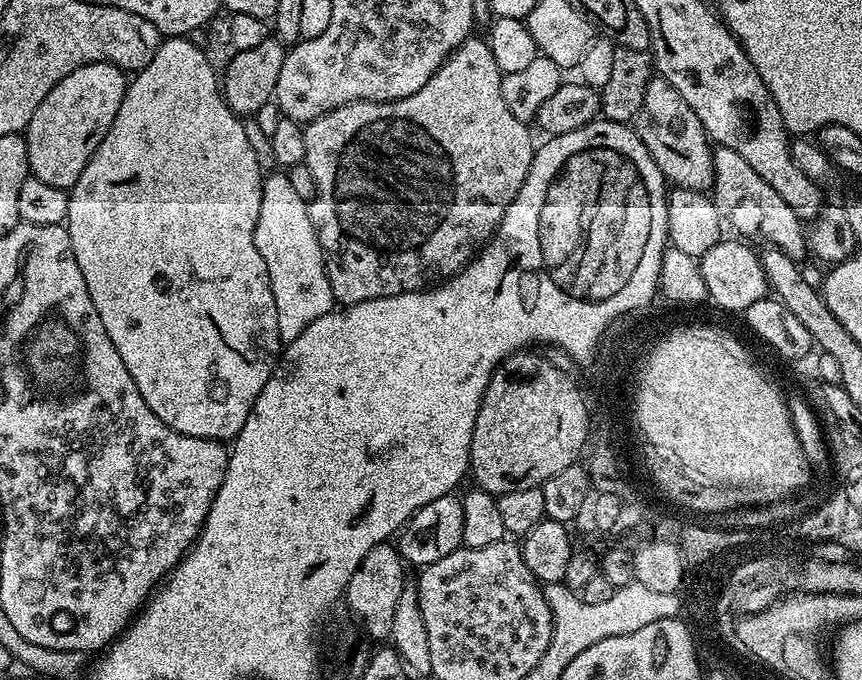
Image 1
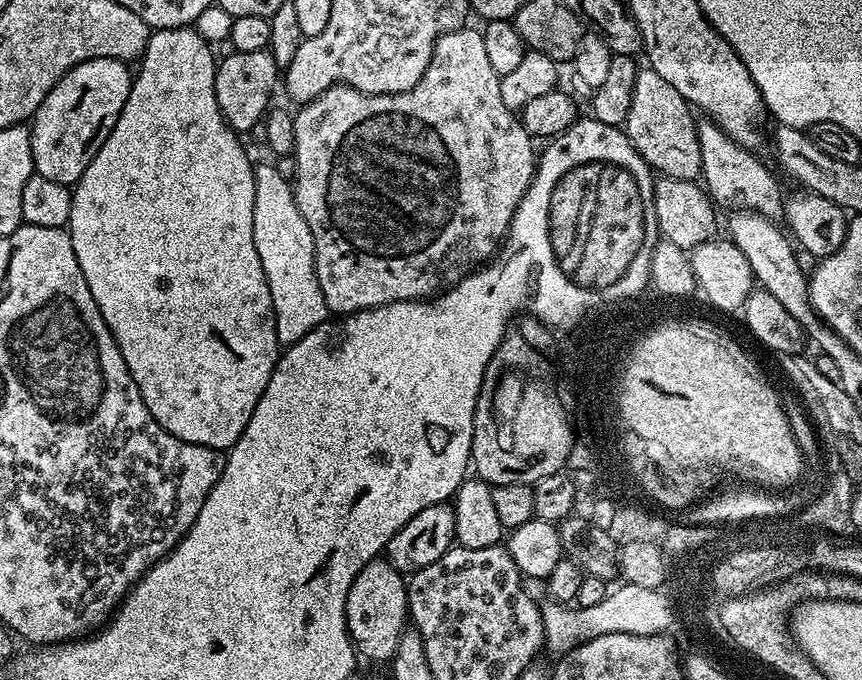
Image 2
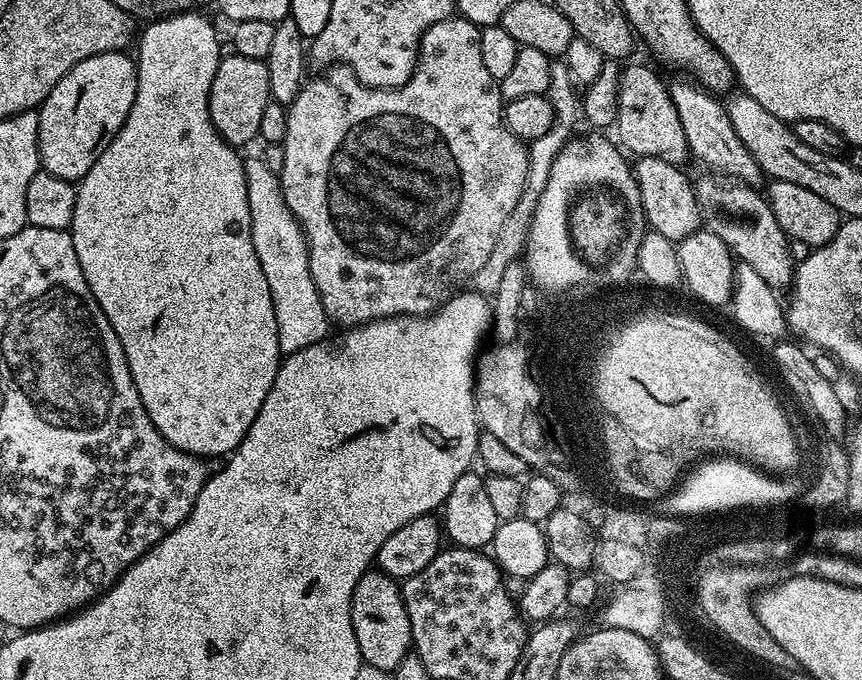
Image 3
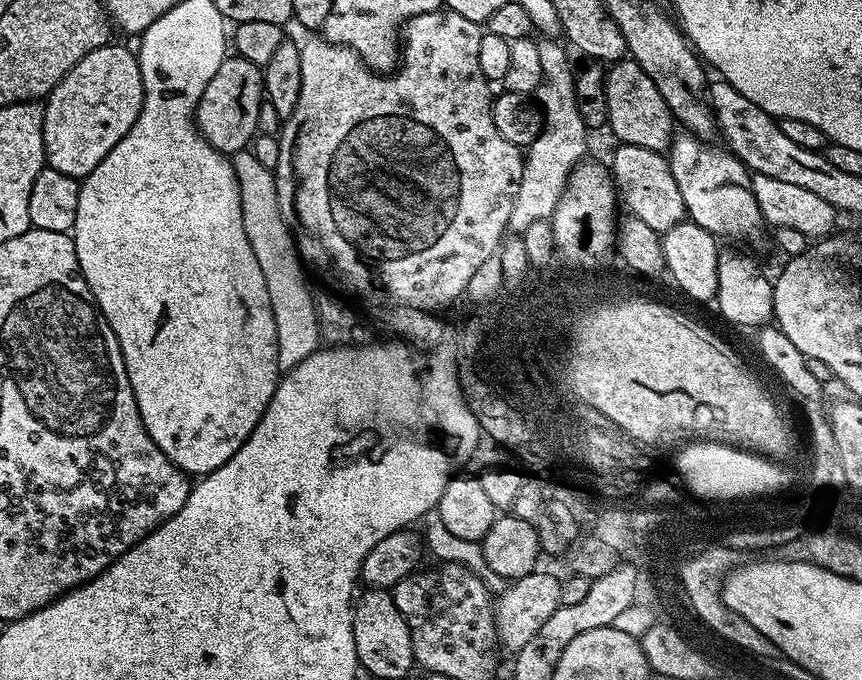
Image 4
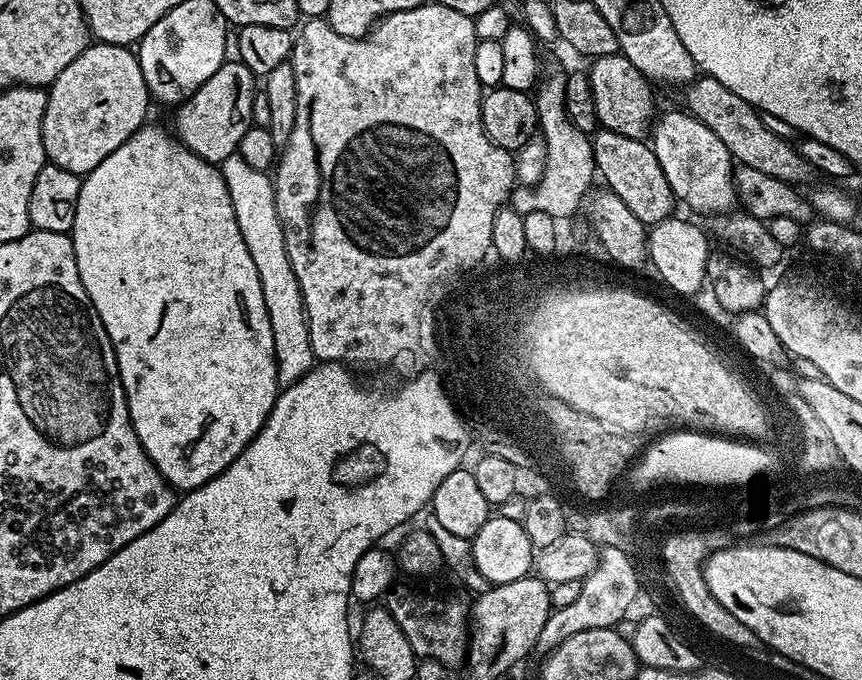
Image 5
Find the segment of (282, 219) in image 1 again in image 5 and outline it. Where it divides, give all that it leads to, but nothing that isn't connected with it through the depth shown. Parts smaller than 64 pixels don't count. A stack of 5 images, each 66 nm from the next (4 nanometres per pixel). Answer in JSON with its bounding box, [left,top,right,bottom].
[218,154,314,389]

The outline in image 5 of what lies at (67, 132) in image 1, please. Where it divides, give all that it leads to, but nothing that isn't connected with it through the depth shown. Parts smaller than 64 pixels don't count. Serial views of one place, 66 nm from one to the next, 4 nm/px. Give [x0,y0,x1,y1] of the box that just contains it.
[42,43,150,178]

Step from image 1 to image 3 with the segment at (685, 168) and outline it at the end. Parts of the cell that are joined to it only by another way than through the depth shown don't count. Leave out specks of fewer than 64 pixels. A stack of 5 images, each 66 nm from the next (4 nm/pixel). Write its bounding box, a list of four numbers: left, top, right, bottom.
[614,64,690,165]

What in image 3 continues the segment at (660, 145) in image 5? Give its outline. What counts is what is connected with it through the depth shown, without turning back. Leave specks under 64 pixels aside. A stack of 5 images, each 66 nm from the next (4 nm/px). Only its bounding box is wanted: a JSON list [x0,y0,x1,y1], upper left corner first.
[694,178,794,290]

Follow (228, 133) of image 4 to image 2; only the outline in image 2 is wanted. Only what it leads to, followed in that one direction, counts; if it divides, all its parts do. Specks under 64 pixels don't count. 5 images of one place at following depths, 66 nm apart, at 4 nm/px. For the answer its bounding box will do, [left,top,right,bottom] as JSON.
[216,50,278,134]

